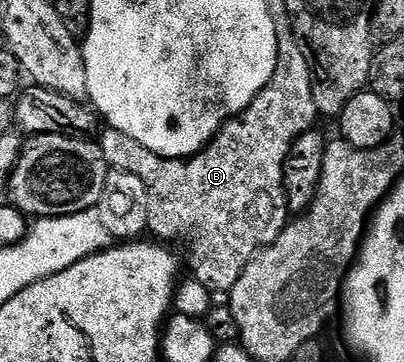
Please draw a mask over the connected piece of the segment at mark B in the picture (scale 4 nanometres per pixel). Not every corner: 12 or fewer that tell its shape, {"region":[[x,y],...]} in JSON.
{"region":[[278,33],[270,84],[194,155],[113,129],[146,225],[224,293],[286,227],[282,162],[315,126],[310,65]]}

